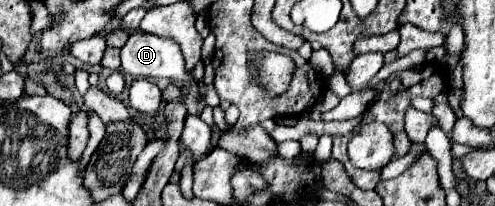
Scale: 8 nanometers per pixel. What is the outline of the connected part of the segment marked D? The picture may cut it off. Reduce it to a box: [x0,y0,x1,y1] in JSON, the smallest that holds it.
[122,31,192,85]

